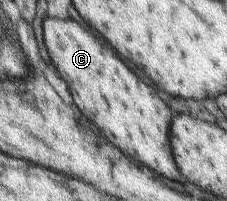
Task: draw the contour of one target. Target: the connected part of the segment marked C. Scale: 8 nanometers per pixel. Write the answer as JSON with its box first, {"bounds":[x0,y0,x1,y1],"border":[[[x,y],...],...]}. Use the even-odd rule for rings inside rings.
{"bounds":[44,16,183,181],"border":[[[48,16],[44,29],[49,54],[62,79],[70,85],[80,111],[90,117],[116,147],[128,151],[128,155],[136,155],[138,133],[138,159],[154,171],[168,175],[168,179],[183,181],[168,145],[170,111],[160,95],[124,63],[114,47],[110,47],[100,35],[92,33],[86,25]]]}

